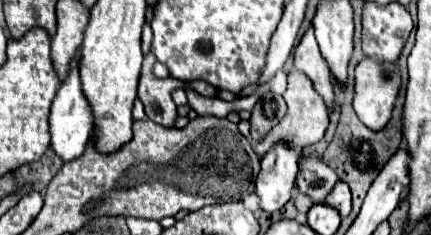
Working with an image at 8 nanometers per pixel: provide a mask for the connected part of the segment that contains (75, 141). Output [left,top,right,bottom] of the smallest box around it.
[50,50,94,160]

